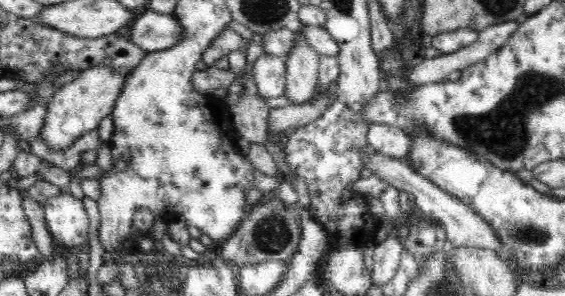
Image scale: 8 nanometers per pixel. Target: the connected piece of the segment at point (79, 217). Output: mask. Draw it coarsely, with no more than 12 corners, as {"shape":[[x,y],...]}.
{"shape":[[60,193],[44,204],[55,241],[77,251],[87,243],[82,199]]}

